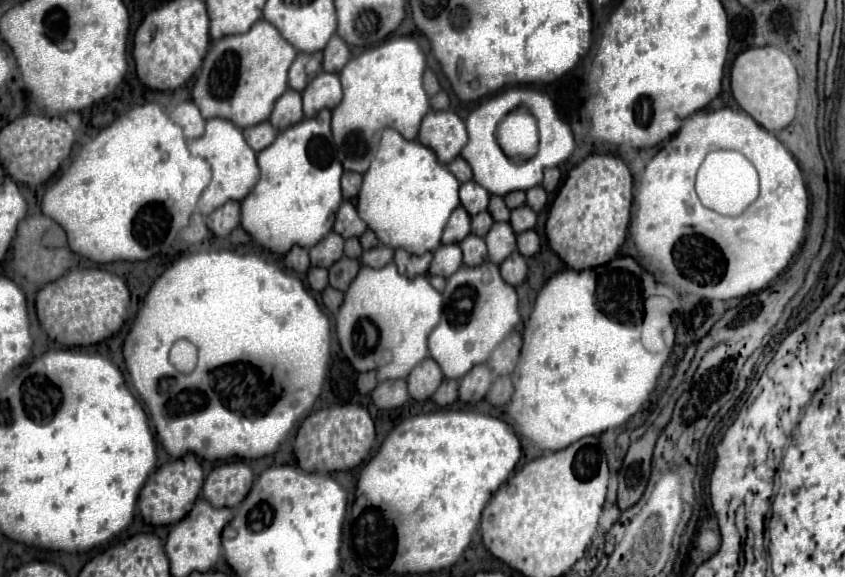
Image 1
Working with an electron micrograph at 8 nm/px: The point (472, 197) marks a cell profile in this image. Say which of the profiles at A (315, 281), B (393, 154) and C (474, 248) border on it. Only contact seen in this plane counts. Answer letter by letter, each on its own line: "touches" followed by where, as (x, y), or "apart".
A: apart
B: touches (458, 194)
C: apart

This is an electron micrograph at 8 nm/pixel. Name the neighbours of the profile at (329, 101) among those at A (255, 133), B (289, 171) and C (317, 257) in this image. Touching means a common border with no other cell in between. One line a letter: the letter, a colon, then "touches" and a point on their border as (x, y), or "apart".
A: apart
B: touches (318, 112)
C: apart

